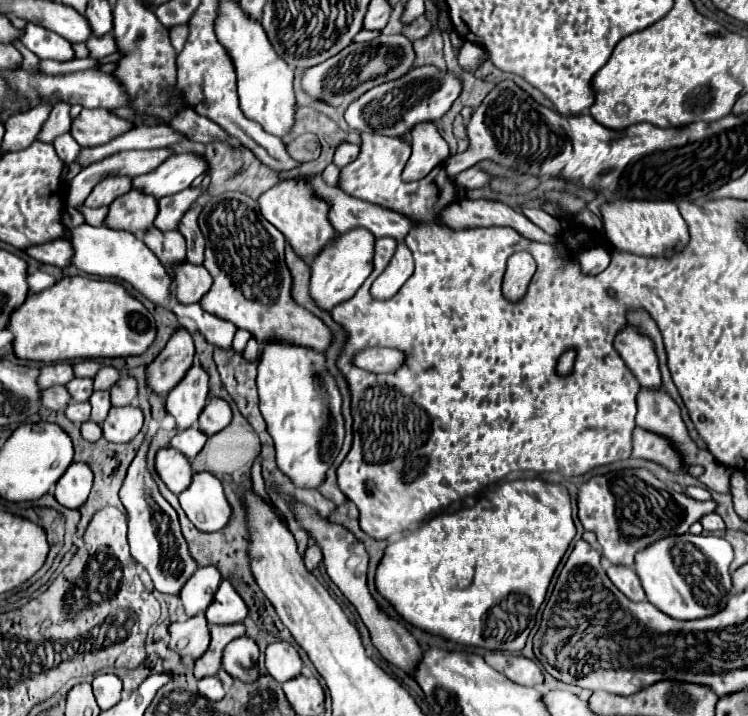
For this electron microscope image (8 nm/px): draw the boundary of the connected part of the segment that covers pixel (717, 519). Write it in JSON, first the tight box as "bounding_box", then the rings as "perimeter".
{"bounding_box":[700,513,724,531],"perimeter":[[[716,513],[704,515],[704,517],[700,519],[700,523],[702,523],[704,531],[718,531],[718,529],[724,529],[724,521],[722,521],[722,517],[716,515]]]}

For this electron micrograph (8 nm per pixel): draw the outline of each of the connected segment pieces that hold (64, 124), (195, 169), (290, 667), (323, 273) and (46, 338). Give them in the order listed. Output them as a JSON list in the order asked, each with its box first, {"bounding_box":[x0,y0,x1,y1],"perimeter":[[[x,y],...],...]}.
[{"bounding_box":[38,101,72,143],"perimeter":[[[58,101],[54,103],[54,109],[48,117],[48,121],[44,123],[38,139],[44,141],[44,143],[52,143],[58,135],[70,131],[70,123],[72,123],[72,117],[70,117],[70,105],[60,105]]]},{"bounding_box":[132,153,208,199],"perimeter":[[[198,153],[172,155],[152,173],[134,177],[132,187],[144,189],[146,193],[152,193],[154,197],[160,199],[178,193],[182,189],[188,189],[192,181],[206,171],[208,171],[208,161],[204,161],[204,157],[200,157]]]},{"bounding_box":[266,641,302,683],"perimeter":[[[278,641],[266,649],[266,669],[276,681],[286,683],[302,673],[302,659],[290,643]]]},{"bounding_box":[310,229,376,311],"perimeter":[[[350,229],[348,233],[340,233],[328,243],[322,253],[318,253],[312,261],[312,277],[310,277],[310,297],[326,311],[330,311],[336,303],[350,299],[358,287],[372,273],[372,257],[374,257],[376,237],[368,233],[368,229]]]},{"bounding_box":[10,277,156,363],"perimeter":[[[64,277],[50,289],[42,293],[28,295],[24,305],[20,305],[10,315],[10,325],[14,333],[14,353],[20,359],[56,363],[72,359],[114,359],[114,357],[132,357],[142,355],[150,349],[156,339],[156,323],[152,313],[132,297],[116,281],[96,281],[88,277]]]}]

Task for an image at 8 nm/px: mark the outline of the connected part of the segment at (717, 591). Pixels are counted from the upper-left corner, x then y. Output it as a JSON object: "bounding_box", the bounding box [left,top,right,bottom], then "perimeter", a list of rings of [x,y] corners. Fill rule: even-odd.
{"bounding_box":[634,535,732,619],"perimeter":[[[692,535],[664,537],[664,541],[654,541],[648,549],[636,553],[634,571],[646,591],[646,599],[656,605],[662,613],[672,619],[700,619],[722,609],[732,593],[730,583],[730,563],[732,545],[716,535]]]}

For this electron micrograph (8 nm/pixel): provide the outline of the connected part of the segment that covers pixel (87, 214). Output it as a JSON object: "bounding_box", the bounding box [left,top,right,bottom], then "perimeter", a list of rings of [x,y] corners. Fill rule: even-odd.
{"bounding_box":[78,206,108,225],"perimeter":[[[82,206],[78,209],[83,215],[84,219],[90,223],[90,225],[102,225],[104,223],[104,217],[108,215],[108,207],[100,207],[100,209],[90,209]]]}

